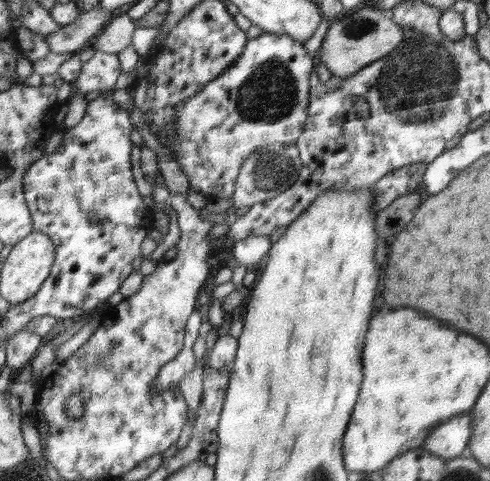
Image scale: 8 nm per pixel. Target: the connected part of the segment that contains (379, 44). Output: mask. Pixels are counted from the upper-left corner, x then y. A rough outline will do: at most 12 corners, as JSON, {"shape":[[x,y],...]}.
{"shape":[[357,8],[332,22],[318,52],[348,78],[404,40],[392,10]]}

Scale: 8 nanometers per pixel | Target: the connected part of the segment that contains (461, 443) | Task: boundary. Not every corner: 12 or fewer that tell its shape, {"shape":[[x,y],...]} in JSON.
{"shape":[[471,411],[435,429],[421,448],[454,464],[466,454]]}

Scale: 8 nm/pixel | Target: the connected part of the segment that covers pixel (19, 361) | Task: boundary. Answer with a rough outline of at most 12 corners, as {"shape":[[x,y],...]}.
{"shape":[[25,328],[6,345],[6,361],[20,372],[38,352],[42,336]]}

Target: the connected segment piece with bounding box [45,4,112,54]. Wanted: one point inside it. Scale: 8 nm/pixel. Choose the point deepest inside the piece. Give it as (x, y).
(72, 37)

